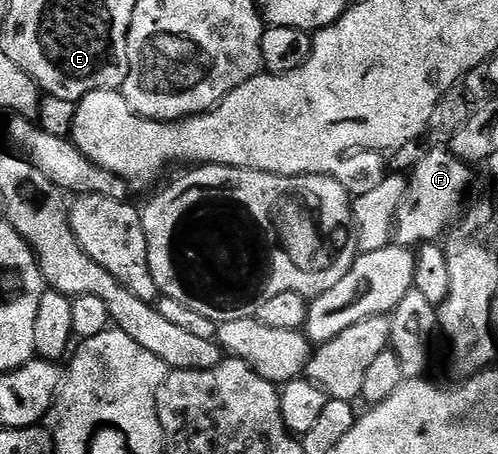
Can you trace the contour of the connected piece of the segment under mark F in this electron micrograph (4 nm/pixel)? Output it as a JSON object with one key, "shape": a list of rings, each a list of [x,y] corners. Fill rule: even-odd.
{"shape":[[[429,149],[425,153],[411,171],[408,191],[400,201],[400,207],[396,209],[395,245],[416,248],[421,244],[432,244],[439,239],[436,238],[439,234],[447,235],[453,229],[452,221],[461,217],[465,209],[464,197],[467,196],[468,185],[472,182],[472,174],[468,170],[471,170],[469,163],[447,149]]]}

